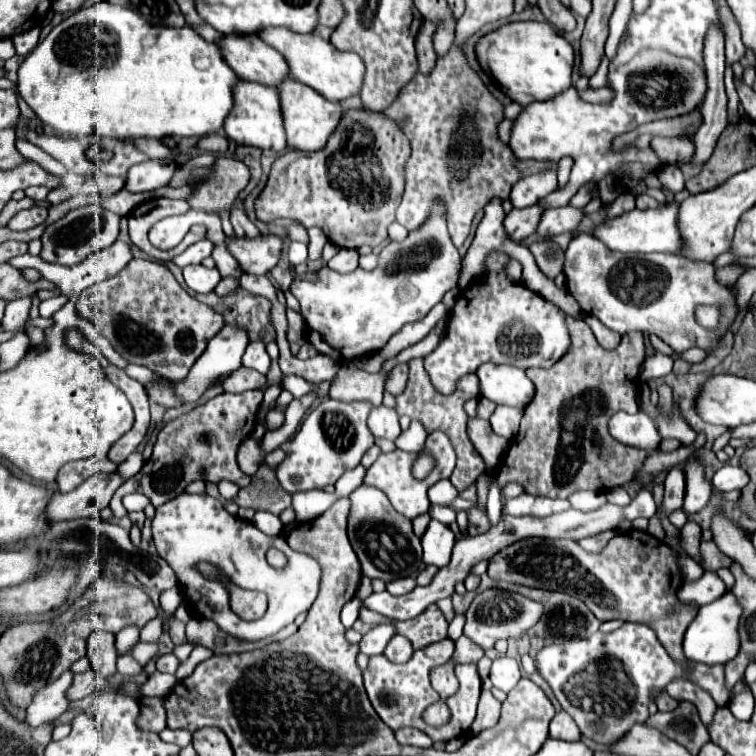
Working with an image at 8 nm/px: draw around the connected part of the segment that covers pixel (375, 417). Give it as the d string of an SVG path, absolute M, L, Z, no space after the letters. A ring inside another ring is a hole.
M386 405L372 407L372 411L368 415L368 427L374 437L384 437L384 439L394 441L400 433L398 413L394 409L388 409Z

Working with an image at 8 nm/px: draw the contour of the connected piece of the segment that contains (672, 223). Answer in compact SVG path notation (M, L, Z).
M670 203L662 209L634 209L614 219L606 219L604 223L592 229L592 235L602 241L608 249L620 253L676 253L680 249L680 233L676 229L676 211L678 203Z

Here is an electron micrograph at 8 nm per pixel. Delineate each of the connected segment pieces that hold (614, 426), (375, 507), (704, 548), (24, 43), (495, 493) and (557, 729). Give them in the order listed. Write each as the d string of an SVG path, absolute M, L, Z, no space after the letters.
M618 411L612 415L612 419L608 421L608 433L630 447L636 449L644 449L644 451L652 451L660 445L660 435L656 425L652 423L650 417L644 417L644 413L624 413Z
M360 485L350 495L350 501L352 501L352 509L350 509L350 521L348 521L348 537L350 537L354 553L358 555L362 573L372 579L382 579L386 583L400 577L410 577L410 575L414 577L422 565L422 547L420 547L420 539L412 531L412 521L408 517L402 517L390 505L390 501L386 501L386 495L380 489L374 489L368 485Z
M702 541L700 543L700 565L704 569L720 569L720 567L730 567L732 559L726 557L714 541Z
M34 27L34 29L18 35L18 37L12 37L12 43L14 43L14 47L16 47L16 53L18 53L20 57L26 57L26 55L36 47L38 37L40 37L40 29L38 29L38 27Z
M492 481L490 483L490 487L488 487L488 501L486 501L486 507L488 507L488 519L490 519L490 523L492 525L496 525L498 523L498 519L502 517L500 515L500 511L502 511L502 499L500 499L500 487L498 487L498 483L496 481Z
M564 711L556 713L554 719L550 721L550 737L552 739L562 739L562 741L578 741L578 739L582 739L578 725Z

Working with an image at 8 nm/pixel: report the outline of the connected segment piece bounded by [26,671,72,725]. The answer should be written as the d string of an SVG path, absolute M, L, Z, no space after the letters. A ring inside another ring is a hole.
M66 671L56 681L40 689L26 709L26 723L42 725L46 721L56 721L70 703L66 699L66 689L70 687L70 683L72 683L72 671Z

